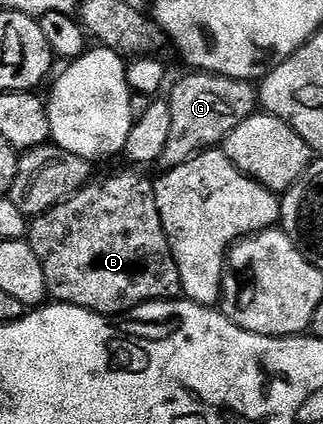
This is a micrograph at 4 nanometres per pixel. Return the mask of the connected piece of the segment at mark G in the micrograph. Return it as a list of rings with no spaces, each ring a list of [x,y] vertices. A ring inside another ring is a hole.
[[[190,72],[171,88],[168,101],[172,108],[172,133],[168,135],[168,148],[164,148],[160,159],[166,168],[184,164],[205,150],[221,147],[232,128],[244,124],[244,120],[259,109],[260,90],[254,82],[239,78],[233,79],[231,85],[220,74]]]

